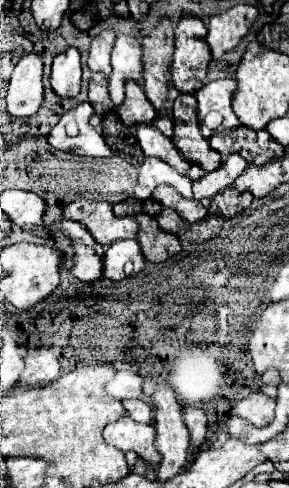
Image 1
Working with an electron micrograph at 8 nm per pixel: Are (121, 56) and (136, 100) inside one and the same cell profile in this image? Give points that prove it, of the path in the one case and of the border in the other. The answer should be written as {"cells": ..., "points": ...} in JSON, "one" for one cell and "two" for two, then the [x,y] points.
{"cells":"two","points":[[116,108],[120,106],[120,104],[122,104],[122,102],[124,101],[125,81],[127,79],[134,79],[136,82],[139,82],[142,85]]}

